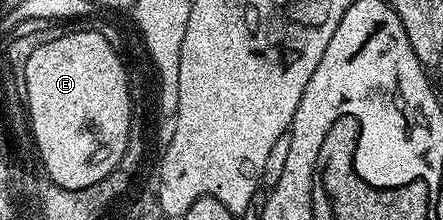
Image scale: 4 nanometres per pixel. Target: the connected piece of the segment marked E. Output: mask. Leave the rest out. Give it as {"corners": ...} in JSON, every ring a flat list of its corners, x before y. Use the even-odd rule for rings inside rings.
{"corners":[[81,29,78,33,62,32,59,39,51,39,51,43,43,43,43,47,35,47,31,59,27,59,25,71,27,120,31,126,31,136,35,142,35,148,49,173,49,177,54,184,62,189,91,188,91,182,99,183,101,173,105,173,105,169,109,169,109,165,113,165,113,161,117,161,117,153,121,153,121,145,125,145,125,121,129,121,129,105,125,105,125,86,131,82,128,74,125,73,124,63,116,51,113,50,111,41,105,39,101,33,93,29]]}

